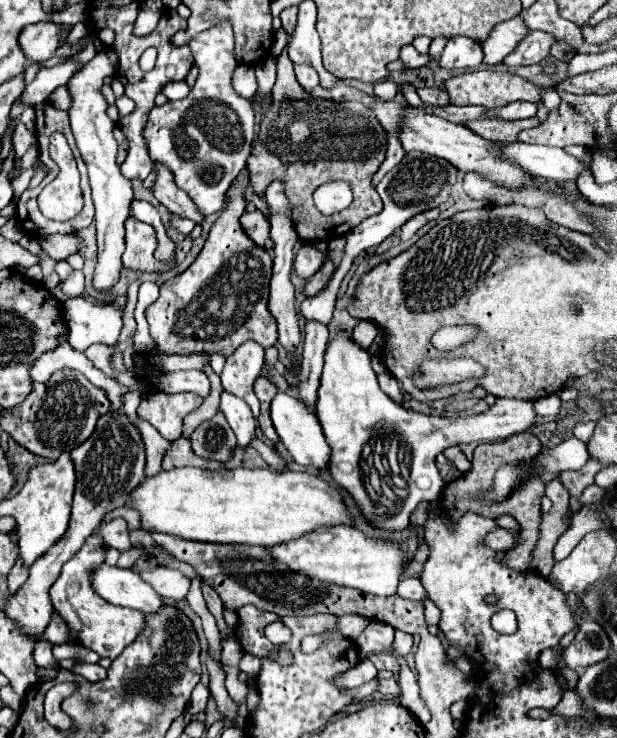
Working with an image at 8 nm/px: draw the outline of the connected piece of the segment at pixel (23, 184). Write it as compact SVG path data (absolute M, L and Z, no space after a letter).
M30 167L26 169L24 172L22 172L15 180L13 180L12 183L12 188L14 191L14 199L20 197L20 195L27 190L29 183L31 179L34 176L34 169L33 167Z

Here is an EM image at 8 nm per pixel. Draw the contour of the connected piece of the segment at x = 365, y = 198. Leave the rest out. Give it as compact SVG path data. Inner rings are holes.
M284 49L278 57L278 79L272 89L272 103L264 113L248 159L252 193L264 197L268 183L280 179L290 199L298 237L304 241L330 241L350 233L364 219L382 211L382 199L372 187L372 175L384 161L386 147L386 131L366 105L356 101L316 103L314 95L304 91L296 81L294 63ZM324 181L346 181L354 193L350 207L334 215L322 215L314 205L312 193Z

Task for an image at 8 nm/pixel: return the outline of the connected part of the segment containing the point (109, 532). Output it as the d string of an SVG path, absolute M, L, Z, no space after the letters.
M114 517L112 521L100 523L100 535L102 535L102 539L106 541L108 547L118 549L120 553L132 549L126 533L128 531L126 531L126 525L122 525L122 517Z

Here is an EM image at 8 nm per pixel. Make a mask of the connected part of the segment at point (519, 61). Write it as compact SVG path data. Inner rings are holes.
M528 31L528 35L516 45L516 49L504 57L506 65L534 65L548 57L554 37L544 31Z

